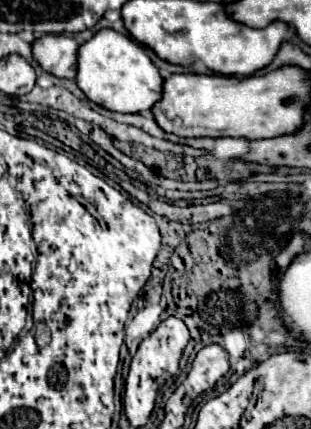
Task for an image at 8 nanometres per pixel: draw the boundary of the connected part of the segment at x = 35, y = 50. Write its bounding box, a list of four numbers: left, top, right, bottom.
[32,35,78,77]

